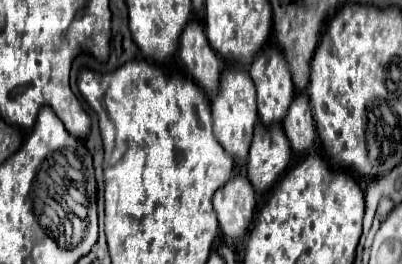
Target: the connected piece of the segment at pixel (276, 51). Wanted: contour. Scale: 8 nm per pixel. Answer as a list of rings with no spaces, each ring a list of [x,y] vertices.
[[[277,45],[265,47],[249,67],[249,75],[257,89],[259,121],[265,127],[271,127],[273,123],[283,123],[295,89],[281,49]]]

